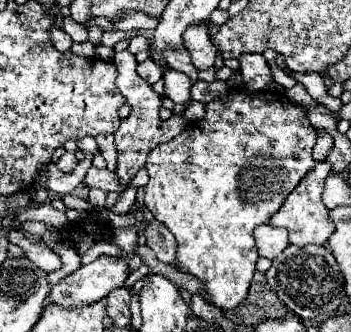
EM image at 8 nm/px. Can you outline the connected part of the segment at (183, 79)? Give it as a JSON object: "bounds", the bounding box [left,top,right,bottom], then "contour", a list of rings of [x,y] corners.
{"bounds":[163,68,191,106],"contour":[[[171,68],[165,70],[163,80],[165,80],[165,96],[171,98],[175,104],[189,106],[189,102],[191,102],[191,94],[189,94],[191,80],[185,74],[171,70]]]}

